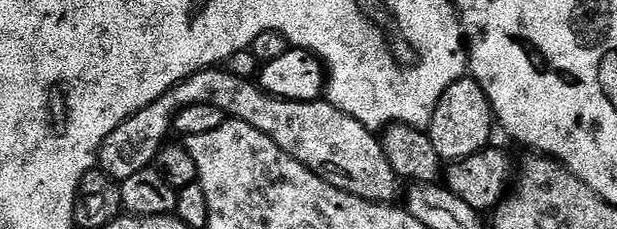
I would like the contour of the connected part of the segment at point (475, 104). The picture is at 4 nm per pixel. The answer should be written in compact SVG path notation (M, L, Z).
M471 75L459 78L439 99L427 126L427 132L435 151L439 151L442 162L452 163L474 156L476 152L490 148L495 130L493 108L487 99L487 91Z

